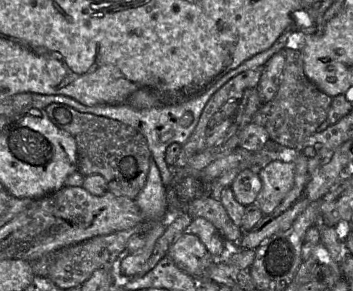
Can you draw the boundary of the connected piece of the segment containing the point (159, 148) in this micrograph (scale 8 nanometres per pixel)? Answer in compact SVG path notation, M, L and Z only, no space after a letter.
M295 27L292 31L288 30L285 33L283 33L269 49L244 61L241 65L239 65L235 69L229 71L224 76L222 76L217 82L215 82L212 86L210 86L206 91L204 91L203 93L199 94L195 98L183 104L178 104L178 105L160 104L152 108L136 109L128 105L127 103L122 103L117 105L98 104L98 105L88 106L66 95L47 95L47 94L32 93L32 99L33 99L33 102L40 103L44 109L47 105L53 102L59 102L59 103L67 104L83 113L91 113L99 116L105 116L108 118L116 119L118 121L121 121L125 124L132 126L137 131L142 133L143 136L146 138L147 145L151 153L151 158L156 163L160 171L162 183L166 187L169 185L173 177L173 168L170 168L170 166L166 164L165 158L164 158L167 147L172 143L178 143L180 145L183 145L195 130L198 120L200 118L200 115L204 107L206 106L207 102L212 97L212 95L218 89L220 89L226 82L228 82L231 78L235 77L236 75L246 70L251 70L258 67L264 67L272 56L277 54L278 52L283 51L283 49L286 47L288 43L289 36L295 31L299 31L298 27Z

